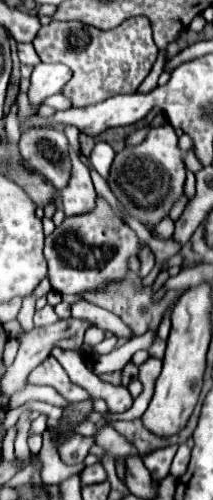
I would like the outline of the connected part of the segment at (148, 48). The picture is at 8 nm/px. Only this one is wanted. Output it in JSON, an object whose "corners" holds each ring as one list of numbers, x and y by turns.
{"corners":[[147,17,127,19,117,29,109,31,99,31,95,27,81,25,79,21,51,21,49,25,41,27,33,47,41,61,59,61,71,67,73,77,63,87,63,95,71,99,73,107,85,107,117,93,137,91,159,53,151,37,151,25]]}

